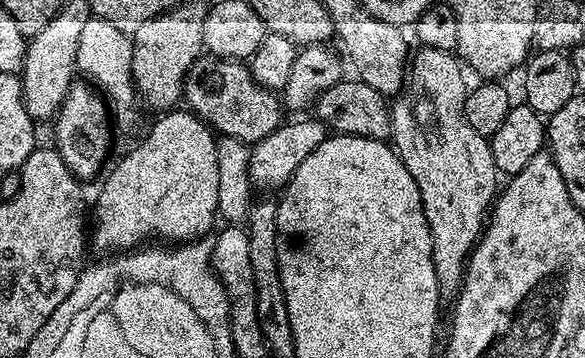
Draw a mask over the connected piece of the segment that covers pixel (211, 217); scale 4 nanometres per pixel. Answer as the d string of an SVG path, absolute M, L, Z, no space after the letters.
M176 108L156 118L159 119L152 124L151 131L104 180L99 199L93 202L93 229L89 242L99 250L108 250L108 255L133 251L150 243L150 238L164 238L161 240L167 244L194 242L207 236L207 233L210 235L211 225L217 222L216 135L206 122L187 108Z

